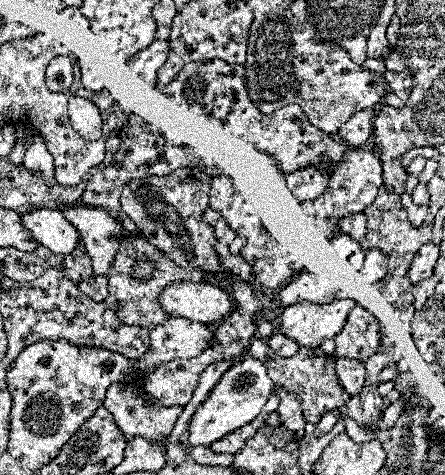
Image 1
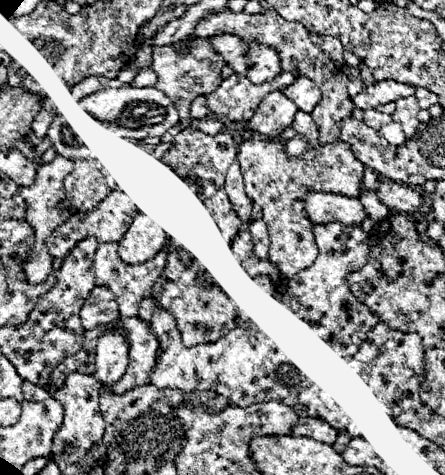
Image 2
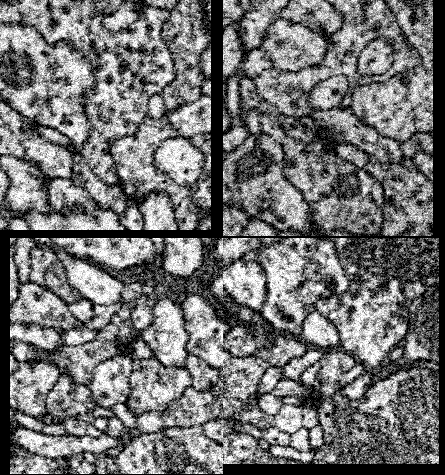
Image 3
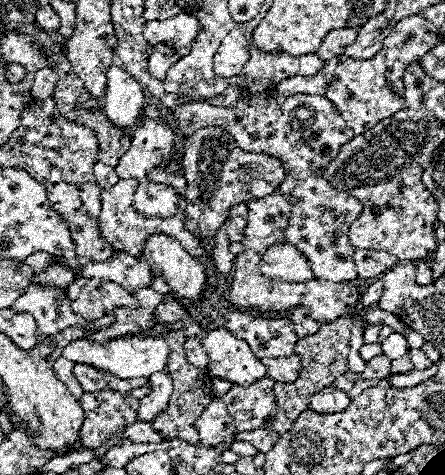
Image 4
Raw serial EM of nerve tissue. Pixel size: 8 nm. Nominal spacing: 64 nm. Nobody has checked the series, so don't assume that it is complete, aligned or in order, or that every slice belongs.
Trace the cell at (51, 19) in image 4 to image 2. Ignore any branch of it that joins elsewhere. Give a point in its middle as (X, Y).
(32, 467)

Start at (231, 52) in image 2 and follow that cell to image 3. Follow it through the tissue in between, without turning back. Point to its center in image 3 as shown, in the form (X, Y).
(153, 388)

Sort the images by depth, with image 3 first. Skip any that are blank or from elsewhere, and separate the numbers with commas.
3, 4, 1, 2

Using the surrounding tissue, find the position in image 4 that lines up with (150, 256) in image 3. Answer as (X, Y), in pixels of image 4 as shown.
(170, 302)

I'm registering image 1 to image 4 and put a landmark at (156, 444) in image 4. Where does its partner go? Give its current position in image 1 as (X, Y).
(325, 432)

